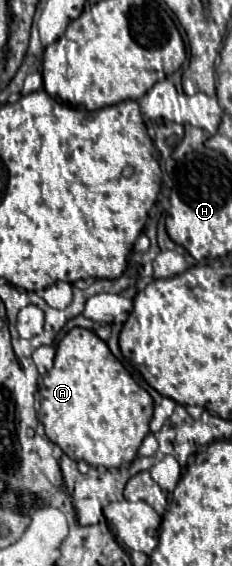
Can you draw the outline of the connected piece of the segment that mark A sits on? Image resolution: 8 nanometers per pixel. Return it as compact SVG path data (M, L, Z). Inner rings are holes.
M74 327L64 335L64 339L56 347L52 369L42 375L38 393L40 393L38 419L44 425L46 437L74 461L86 461L92 467L106 467L106 469L120 467L122 463L130 463L136 459L142 439L150 433L150 419L154 409L150 393L130 377L124 365L112 355L108 345L88 329Z

